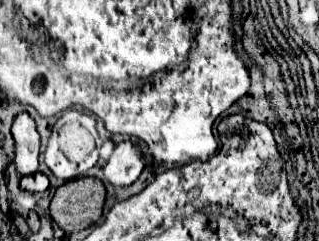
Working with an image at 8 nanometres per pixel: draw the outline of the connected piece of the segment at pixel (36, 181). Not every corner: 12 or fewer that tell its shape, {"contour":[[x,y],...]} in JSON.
{"contour":[[43,173],[21,177],[25,191],[45,191],[49,179]]}

